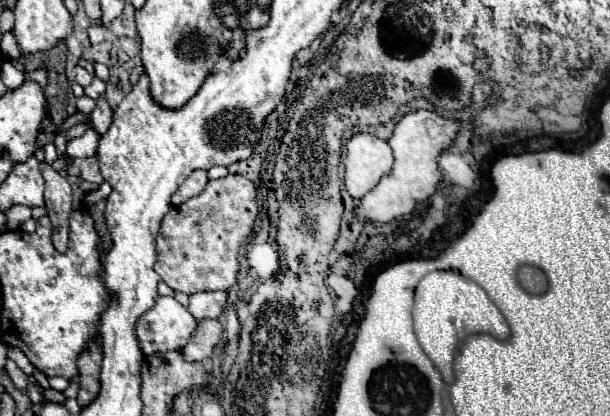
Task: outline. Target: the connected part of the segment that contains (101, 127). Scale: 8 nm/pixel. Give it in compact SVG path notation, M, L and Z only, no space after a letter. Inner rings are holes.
M100 97L100 99L96 101L94 111L90 113L90 127L92 127L98 135L104 135L104 133L106 133L106 129L110 127L110 123L112 123L112 115L114 115L114 111L108 107L106 99L104 99L104 97ZM101 105L105 105L107 110L102 111L100 109Z

